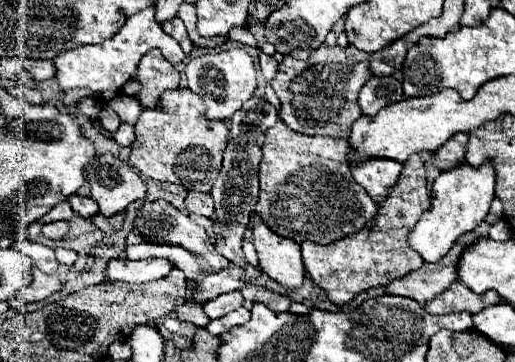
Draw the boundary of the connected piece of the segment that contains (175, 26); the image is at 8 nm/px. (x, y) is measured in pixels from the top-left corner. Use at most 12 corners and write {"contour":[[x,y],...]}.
{"contour":[[179,16],[163,24],[169,36],[181,44],[185,54],[191,54],[189,40],[185,24]]}

